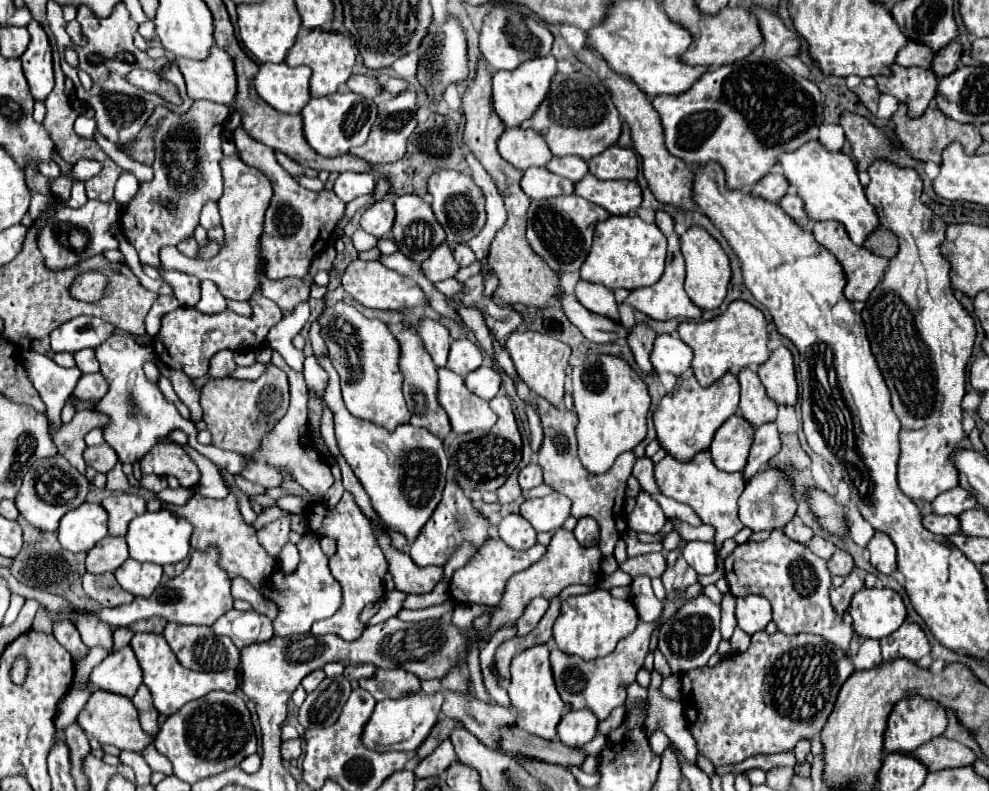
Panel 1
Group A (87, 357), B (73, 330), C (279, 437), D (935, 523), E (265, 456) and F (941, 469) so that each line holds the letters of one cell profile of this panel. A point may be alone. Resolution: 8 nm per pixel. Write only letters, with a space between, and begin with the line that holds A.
A
B
C E
D
F

